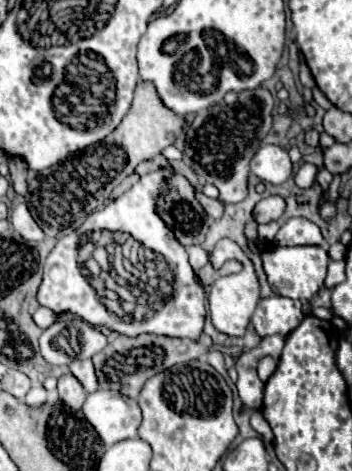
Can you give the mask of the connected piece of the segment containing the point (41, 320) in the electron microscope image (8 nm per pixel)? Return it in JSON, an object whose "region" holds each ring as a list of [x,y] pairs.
{"region":[[[39,307],[39,309],[35,311],[35,315],[33,315],[33,321],[35,321],[37,327],[47,329],[49,325],[53,325],[53,323],[57,321],[57,315],[55,315],[51,309],[47,309],[47,307]]]}

